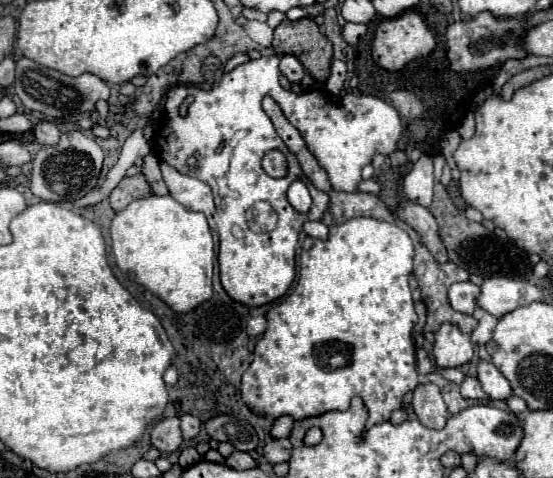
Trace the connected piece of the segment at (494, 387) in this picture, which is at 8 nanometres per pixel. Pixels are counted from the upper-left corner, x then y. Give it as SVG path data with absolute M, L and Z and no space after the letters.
M479 362L477 368L477 378L483 386L483 390L493 398L493 400L507 400L509 396L513 396L511 384L509 380L491 364L491 362Z

